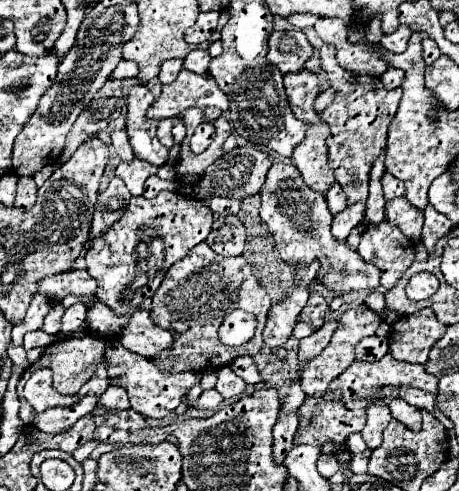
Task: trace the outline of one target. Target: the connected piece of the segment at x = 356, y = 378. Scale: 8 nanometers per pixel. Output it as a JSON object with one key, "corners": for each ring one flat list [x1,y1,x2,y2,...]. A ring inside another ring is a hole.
{"corners":[[388,352,378,362,352,362,334,382,328,386,326,394,320,398,306,398,298,410,298,430,294,434,294,444,324,446,326,442,344,444,350,434,360,432,366,424,366,408,378,400,378,394,392,386,412,386,436,396,436,376,424,372,424,366,394,360]]}

